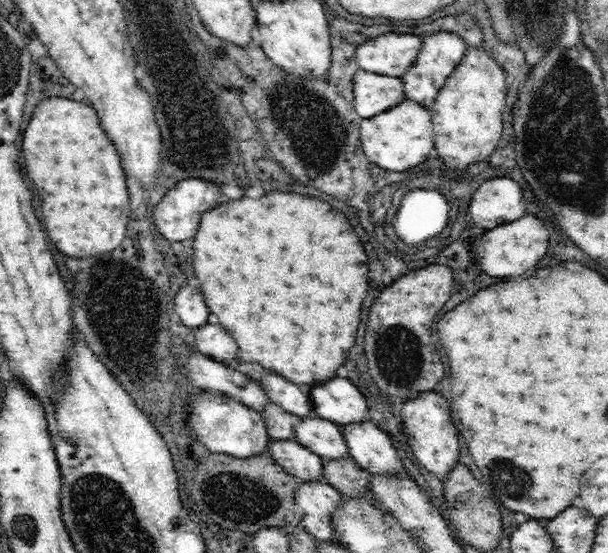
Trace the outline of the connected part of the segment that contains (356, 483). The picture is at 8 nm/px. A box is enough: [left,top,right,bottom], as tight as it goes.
[322,456,371,499]

